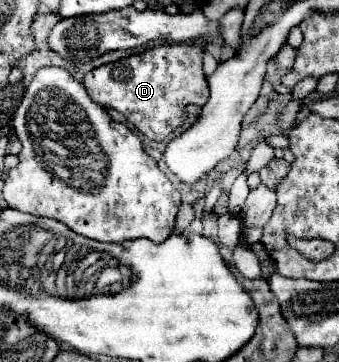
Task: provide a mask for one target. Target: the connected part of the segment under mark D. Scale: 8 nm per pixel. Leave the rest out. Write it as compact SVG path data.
M193 43L159 45L147 49L145 53L131 55L89 71L83 79L83 85L95 103L119 111L147 139L163 141L169 133L183 125L187 119L185 107L189 103L203 107L209 99L201 57L203 49Z

